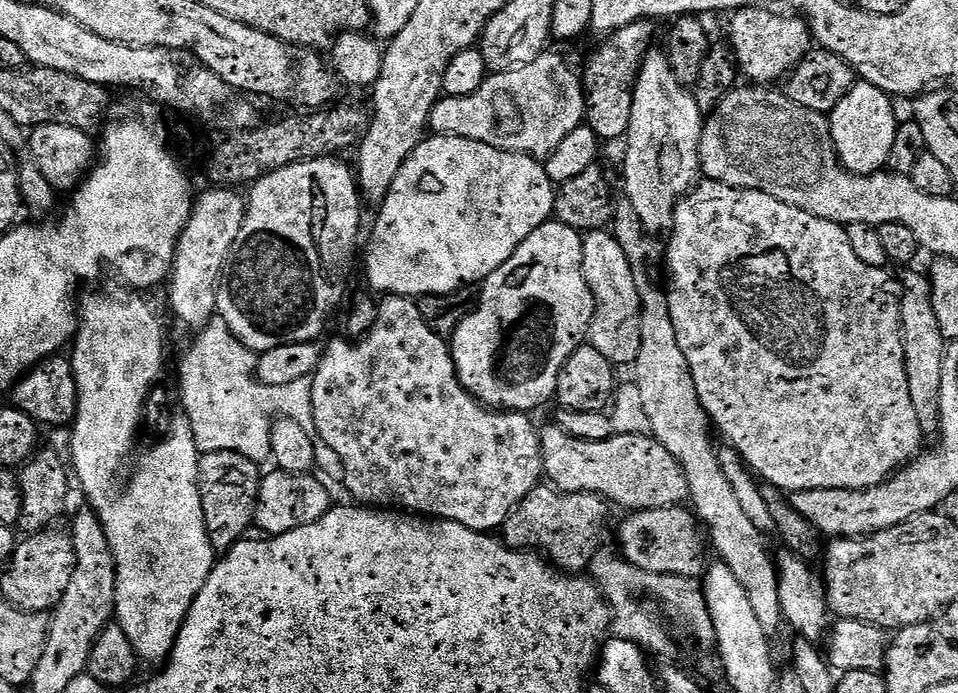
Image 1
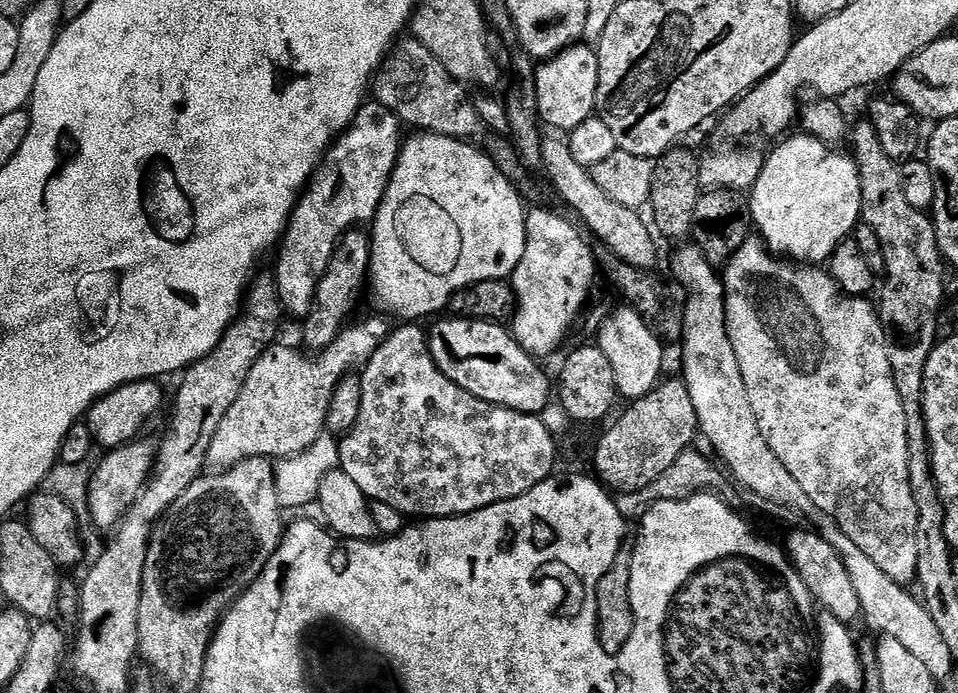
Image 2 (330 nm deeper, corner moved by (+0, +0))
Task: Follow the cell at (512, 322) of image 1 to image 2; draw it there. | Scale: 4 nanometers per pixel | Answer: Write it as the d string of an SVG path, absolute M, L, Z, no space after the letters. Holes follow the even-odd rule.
M548 206L529 207L526 215L526 254L510 277L516 292L516 314L510 321L510 331L524 352L543 358L567 338L572 323L587 306L596 276L598 280L598 265L593 245L584 241L585 233L575 223L551 212Z

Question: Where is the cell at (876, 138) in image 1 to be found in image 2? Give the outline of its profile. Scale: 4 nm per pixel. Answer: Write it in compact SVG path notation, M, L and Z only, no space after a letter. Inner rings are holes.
M791 136L781 139L777 143L781 144L772 153L767 153L762 174L750 189L752 224L769 252L804 266L820 266L828 261L842 241L855 233L857 224L861 223L862 182L855 159L847 151L836 152L840 150L813 136Z

